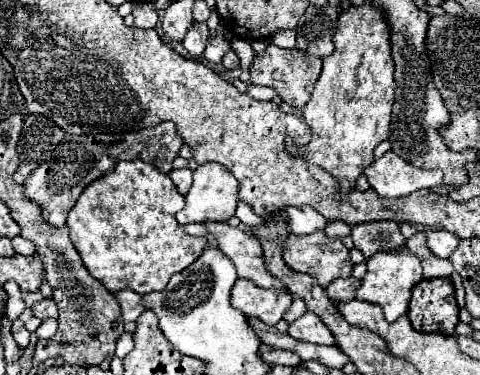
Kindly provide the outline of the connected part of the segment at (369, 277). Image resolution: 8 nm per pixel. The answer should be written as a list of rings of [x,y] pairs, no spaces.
[[[399,249],[395,253],[375,253],[367,261],[367,273],[361,279],[359,289],[355,291],[355,299],[375,303],[385,311],[387,321],[395,321],[397,317],[405,315],[409,309],[409,299],[413,287],[421,281],[421,263],[409,249]]]

